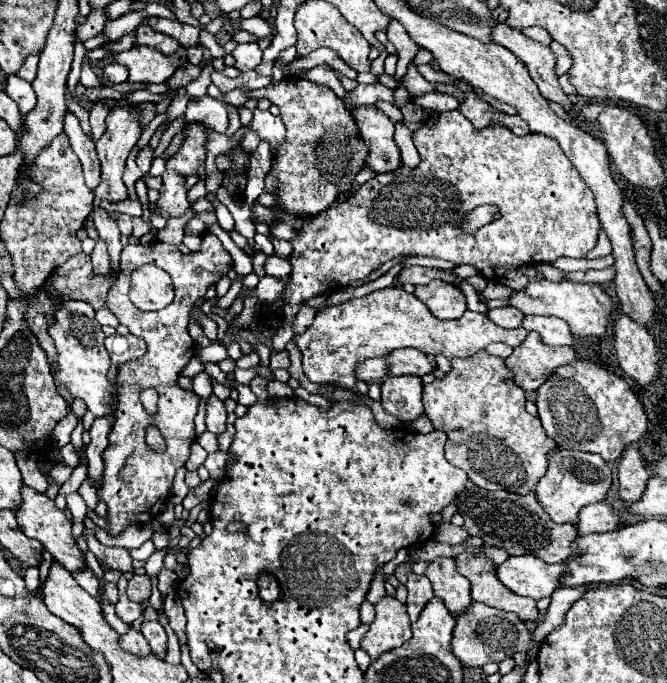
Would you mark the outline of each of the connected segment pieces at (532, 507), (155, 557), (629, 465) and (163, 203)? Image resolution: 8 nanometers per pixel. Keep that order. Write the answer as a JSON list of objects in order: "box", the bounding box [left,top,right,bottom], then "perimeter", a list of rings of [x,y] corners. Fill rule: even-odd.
[{"box":[458,486,578,564],"perimeter":[[[470,486],[458,498],[458,512],[464,516],[464,530],[470,536],[482,538],[488,546],[504,548],[510,556],[532,554],[548,564],[556,564],[568,562],[578,554],[578,550],[572,546],[572,542],[578,538],[576,524],[556,524],[544,512],[544,508],[540,508],[534,494],[518,496],[506,490],[488,492],[478,486]]]},{"box":[144,550,164,576],"perimeter":[[[156,550],[148,560],[146,560],[146,564],[144,564],[144,568],[146,568],[146,574],[148,576],[156,576],[160,570],[162,570],[162,560],[164,560],[164,550]]]},{"box":[618,446,650,502],"perimeter":[[[628,446],[622,452],[620,466],[618,466],[618,480],[620,480],[620,498],[626,502],[636,502],[644,494],[646,482],[650,478],[648,468],[644,466],[640,452]]]},{"box":[158,172,190,218],"perimeter":[[[168,172],[162,174],[164,186],[160,188],[160,200],[158,200],[158,214],[164,218],[176,218],[188,212],[190,204],[186,200],[186,178],[180,176],[180,172]]]}]

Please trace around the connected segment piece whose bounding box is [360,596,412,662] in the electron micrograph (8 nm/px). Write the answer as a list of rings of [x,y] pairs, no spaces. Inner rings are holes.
[[[384,596],[376,604],[376,620],[370,624],[370,630],[362,638],[360,648],[374,662],[380,658],[380,654],[398,648],[410,638],[412,638],[412,632],[410,632],[406,606],[392,596]]]

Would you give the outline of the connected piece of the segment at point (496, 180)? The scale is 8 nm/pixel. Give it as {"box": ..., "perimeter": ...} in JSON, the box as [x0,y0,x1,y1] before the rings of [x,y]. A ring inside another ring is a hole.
{"box":[286,112,600,304],"perimeter":[[[442,112],[436,120],[436,126],[422,126],[418,132],[414,132],[414,144],[420,152],[420,164],[418,168],[410,170],[406,166],[400,166],[396,172],[390,174],[378,174],[376,178],[372,178],[370,182],[366,182],[364,186],[360,186],[356,190],[354,196],[346,198],[346,200],[338,200],[336,204],[332,204],[328,210],[320,212],[314,218],[306,218],[304,226],[300,230],[300,236],[296,240],[292,240],[294,252],[290,256],[290,264],[292,264],[292,274],[288,278],[288,288],[286,288],[286,304],[302,304],[322,292],[326,292],[330,286],[348,286],[348,282],[352,280],[362,280],[366,278],[372,270],[380,268],[384,262],[398,258],[398,256],[434,256],[434,258],[442,258],[442,260],[452,260],[456,264],[470,264],[474,266],[482,276],[486,276],[488,280],[498,280],[504,278],[510,270],[520,268],[522,264],[540,264],[540,262],[554,262],[560,256],[570,256],[570,258],[584,258],[586,252],[590,252],[596,246],[596,238],[600,232],[600,220],[598,220],[598,212],[596,212],[596,204],[594,204],[594,196],[588,190],[588,186],[580,180],[576,168],[572,166],[572,162],[564,156],[564,152],[560,152],[560,146],[556,144],[556,140],[544,136],[544,134],[528,134],[528,136],[516,136],[514,132],[510,132],[506,126],[496,126],[496,128],[484,128],[480,132],[476,132],[472,128],[472,124],[458,112]],[[482,204],[496,204],[500,208],[502,218],[498,222],[486,224],[484,228],[480,228],[474,236],[468,236],[460,230],[460,218],[462,214],[474,210],[476,206]]]}

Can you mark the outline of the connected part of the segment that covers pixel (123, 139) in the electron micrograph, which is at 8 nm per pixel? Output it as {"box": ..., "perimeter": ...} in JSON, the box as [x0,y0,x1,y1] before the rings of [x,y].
{"box":[94,104,142,212],"perimeter":[[[132,104],[114,108],[110,112],[110,116],[106,118],[106,124],[108,124],[108,130],[96,142],[98,158],[100,158],[100,164],[102,164],[102,184],[94,190],[94,212],[100,212],[102,210],[100,208],[100,200],[120,202],[120,200],[126,200],[128,198],[126,186],[122,182],[122,172],[124,172],[126,158],[128,158],[130,150],[136,146],[136,142],[138,142],[138,138],[142,134],[142,128],[140,128],[140,110],[136,106],[132,106]]]}

